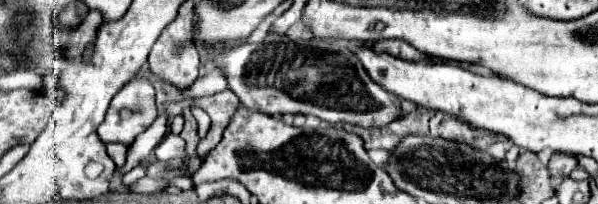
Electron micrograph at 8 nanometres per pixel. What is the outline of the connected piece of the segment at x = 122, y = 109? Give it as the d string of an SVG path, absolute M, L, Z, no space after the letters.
M136 75L132 77L112 99L110 109L106 113L106 119L102 123L102 127L98 127L98 135L104 143L122 143L126 147L130 147L134 143L134 139L144 133L156 119L156 91L154 85L144 77L144 75Z

